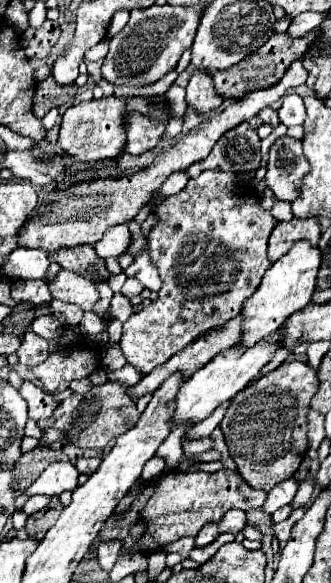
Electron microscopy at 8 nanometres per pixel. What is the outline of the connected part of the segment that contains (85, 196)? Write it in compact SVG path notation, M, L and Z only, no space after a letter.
M302 59L294 61L290 65L290 69L286 71L286 75L276 85L262 89L262 91L252 91L246 97L238 99L228 109L224 109L220 115L202 121L188 135L184 135L180 139L180 143L176 143L172 149L160 153L148 169L140 169L132 175L124 175L114 181L106 179L106 181L92 181L92 183L72 183L72 185L68 183L68 185L56 187L38 205L38 209L36 209L34 217L30 217L28 225L24 225L18 245L20 247L40 247L48 253L56 251L60 247L74 247L74 245L84 245L84 243L94 245L110 225L126 223L128 219L136 217L136 213L150 201L150 195L164 183L164 179L170 173L182 171L182 169L190 167L190 163L204 159L210 153L210 149L214 147L214 143L222 137L224 131L230 131L232 127L240 125L242 121L258 115L260 109L272 105L288 89L306 83L306 77L308 77L308 71L302 67Z

